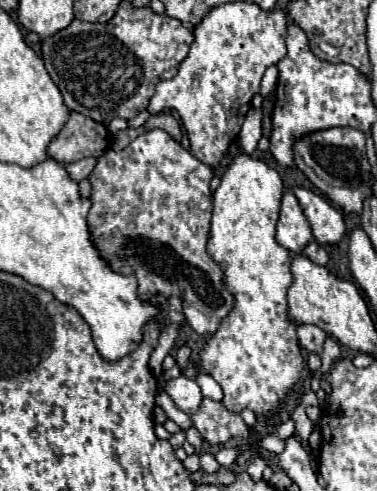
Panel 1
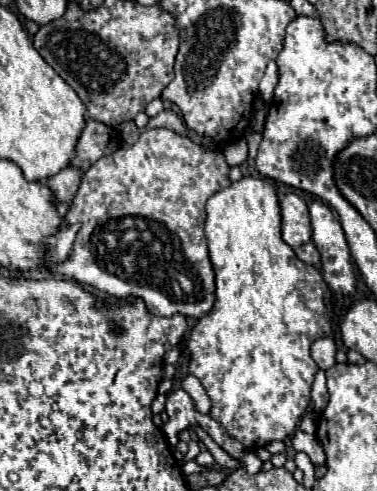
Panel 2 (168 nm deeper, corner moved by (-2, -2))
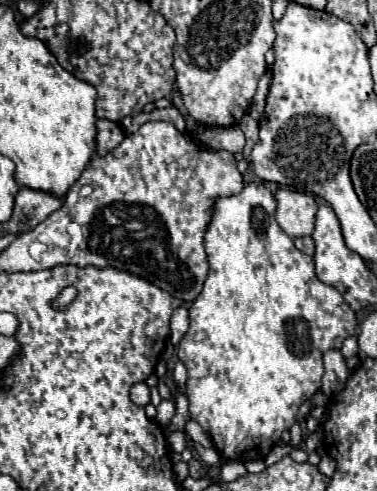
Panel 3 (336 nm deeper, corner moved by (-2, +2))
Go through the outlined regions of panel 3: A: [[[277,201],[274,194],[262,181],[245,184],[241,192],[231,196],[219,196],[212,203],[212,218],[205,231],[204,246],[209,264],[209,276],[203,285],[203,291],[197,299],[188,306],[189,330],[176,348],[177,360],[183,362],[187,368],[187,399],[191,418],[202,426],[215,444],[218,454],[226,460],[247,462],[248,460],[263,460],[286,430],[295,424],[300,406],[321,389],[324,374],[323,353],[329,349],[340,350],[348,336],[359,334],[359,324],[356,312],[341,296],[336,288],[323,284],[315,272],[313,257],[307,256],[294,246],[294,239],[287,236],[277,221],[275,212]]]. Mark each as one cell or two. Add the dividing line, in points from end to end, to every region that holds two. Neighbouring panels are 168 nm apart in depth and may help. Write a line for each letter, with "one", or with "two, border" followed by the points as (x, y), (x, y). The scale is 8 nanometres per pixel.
A: one

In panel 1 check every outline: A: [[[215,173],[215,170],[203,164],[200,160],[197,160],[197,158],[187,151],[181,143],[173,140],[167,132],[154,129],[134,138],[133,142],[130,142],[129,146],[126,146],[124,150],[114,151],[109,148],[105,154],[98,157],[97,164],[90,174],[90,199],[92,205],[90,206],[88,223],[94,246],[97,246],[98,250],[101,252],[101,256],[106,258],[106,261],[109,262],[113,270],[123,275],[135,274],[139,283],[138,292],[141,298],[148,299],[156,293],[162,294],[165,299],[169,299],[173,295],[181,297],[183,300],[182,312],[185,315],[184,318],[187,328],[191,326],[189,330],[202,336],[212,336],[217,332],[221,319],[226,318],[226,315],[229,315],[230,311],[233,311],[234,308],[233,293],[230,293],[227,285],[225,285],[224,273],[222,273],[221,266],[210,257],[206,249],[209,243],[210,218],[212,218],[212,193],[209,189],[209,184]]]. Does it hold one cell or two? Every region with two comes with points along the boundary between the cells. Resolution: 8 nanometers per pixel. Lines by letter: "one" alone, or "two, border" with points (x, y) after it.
A: one

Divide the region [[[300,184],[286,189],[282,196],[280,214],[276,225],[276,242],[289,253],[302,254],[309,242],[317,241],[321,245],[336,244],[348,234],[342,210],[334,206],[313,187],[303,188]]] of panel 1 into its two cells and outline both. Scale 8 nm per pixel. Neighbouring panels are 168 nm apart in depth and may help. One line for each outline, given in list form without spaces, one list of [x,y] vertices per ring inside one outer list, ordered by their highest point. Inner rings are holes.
[[[300,184],[291,188],[295,197],[299,201],[299,205],[301,206],[307,220],[311,226],[311,231],[314,237],[314,241],[317,241],[321,245],[326,244],[336,244],[344,239],[348,234],[346,221],[344,221],[344,215],[342,210],[334,206],[333,203],[330,202],[324,196],[324,194],[320,194],[313,187],[309,187],[311,190],[307,190],[307,188],[303,188],[305,185]]]
[[[286,189],[276,225],[276,242],[285,250],[289,250],[289,253],[302,254],[305,246],[313,239],[311,226],[297,197],[291,189]]]

